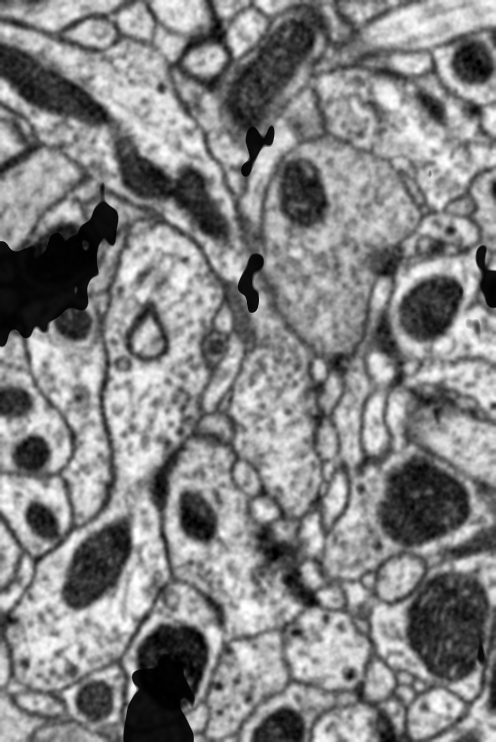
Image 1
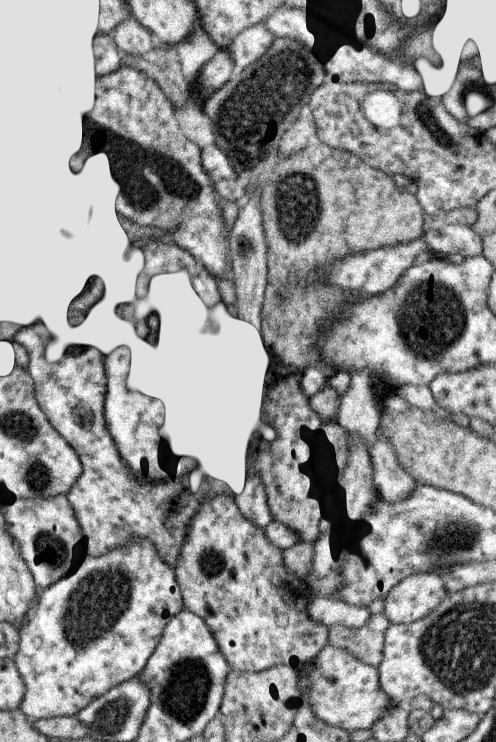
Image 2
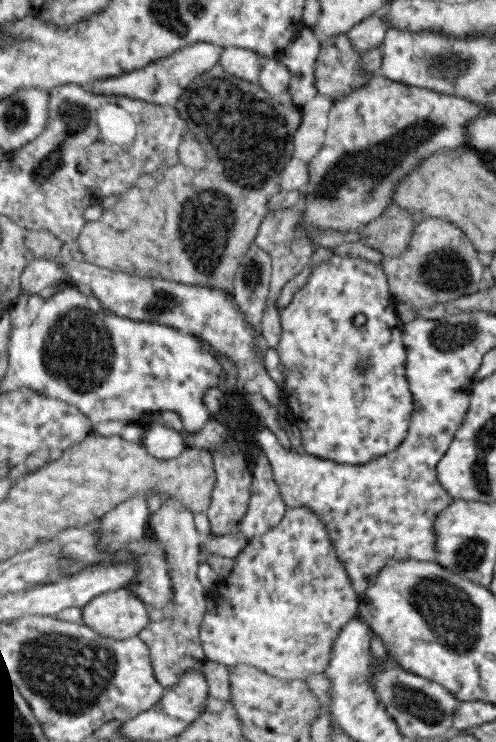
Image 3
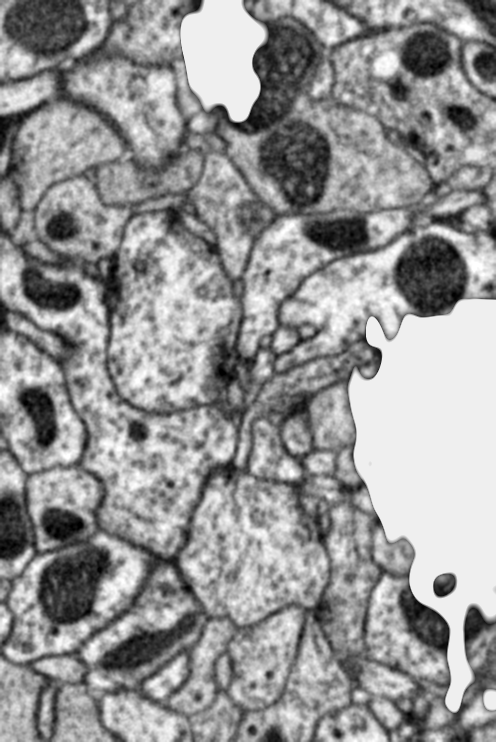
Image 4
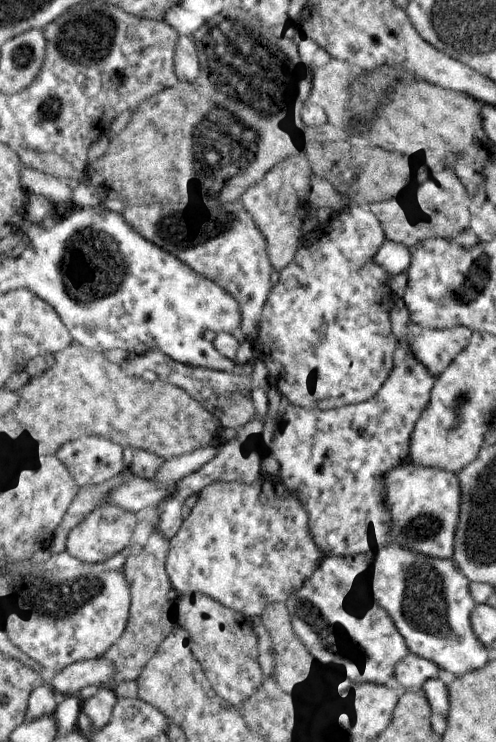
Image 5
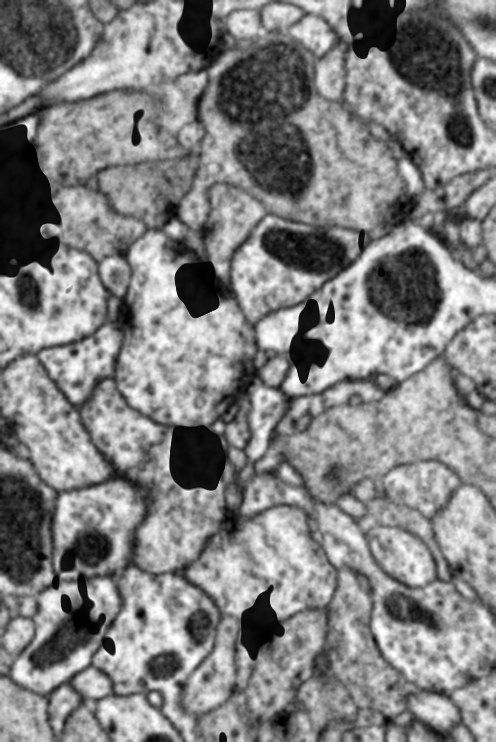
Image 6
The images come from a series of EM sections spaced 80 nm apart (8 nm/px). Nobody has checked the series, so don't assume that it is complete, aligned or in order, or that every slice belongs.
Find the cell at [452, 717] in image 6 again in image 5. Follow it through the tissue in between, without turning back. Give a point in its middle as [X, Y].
[98, 671]

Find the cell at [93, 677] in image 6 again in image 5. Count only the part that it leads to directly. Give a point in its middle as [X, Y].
[411, 672]

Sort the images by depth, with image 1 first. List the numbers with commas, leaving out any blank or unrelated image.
1, 2, 3, 4, 5, 6

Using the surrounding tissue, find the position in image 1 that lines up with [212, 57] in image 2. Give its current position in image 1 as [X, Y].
[211, 37]

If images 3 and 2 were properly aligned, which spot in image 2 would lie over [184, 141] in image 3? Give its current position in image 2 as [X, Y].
[314, 114]

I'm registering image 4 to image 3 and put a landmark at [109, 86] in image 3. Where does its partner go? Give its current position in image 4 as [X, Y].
[391, 31]

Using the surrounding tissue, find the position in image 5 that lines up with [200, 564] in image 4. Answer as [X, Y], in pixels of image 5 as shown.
[306, 561]

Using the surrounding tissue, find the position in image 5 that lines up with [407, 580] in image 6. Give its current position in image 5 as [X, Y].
[91, 554]

